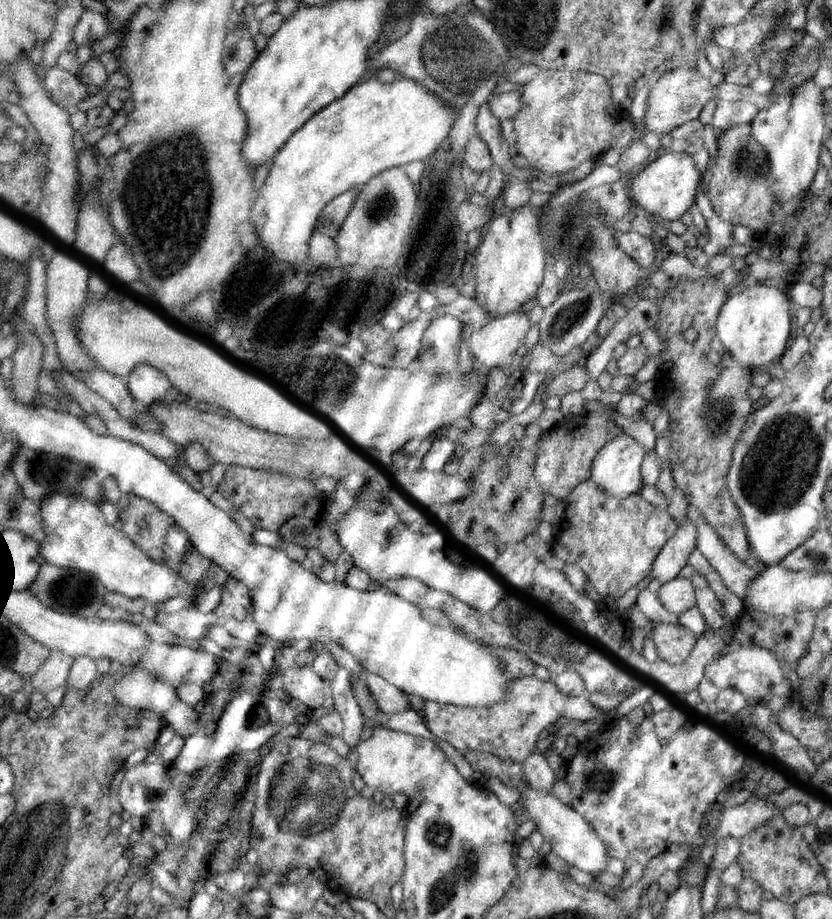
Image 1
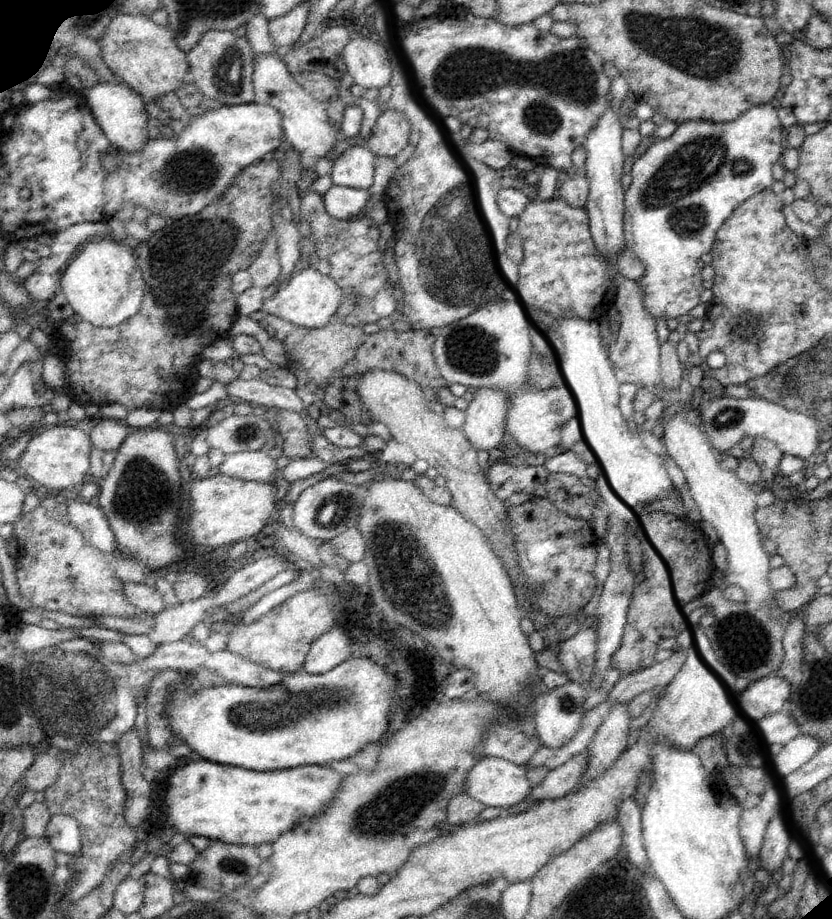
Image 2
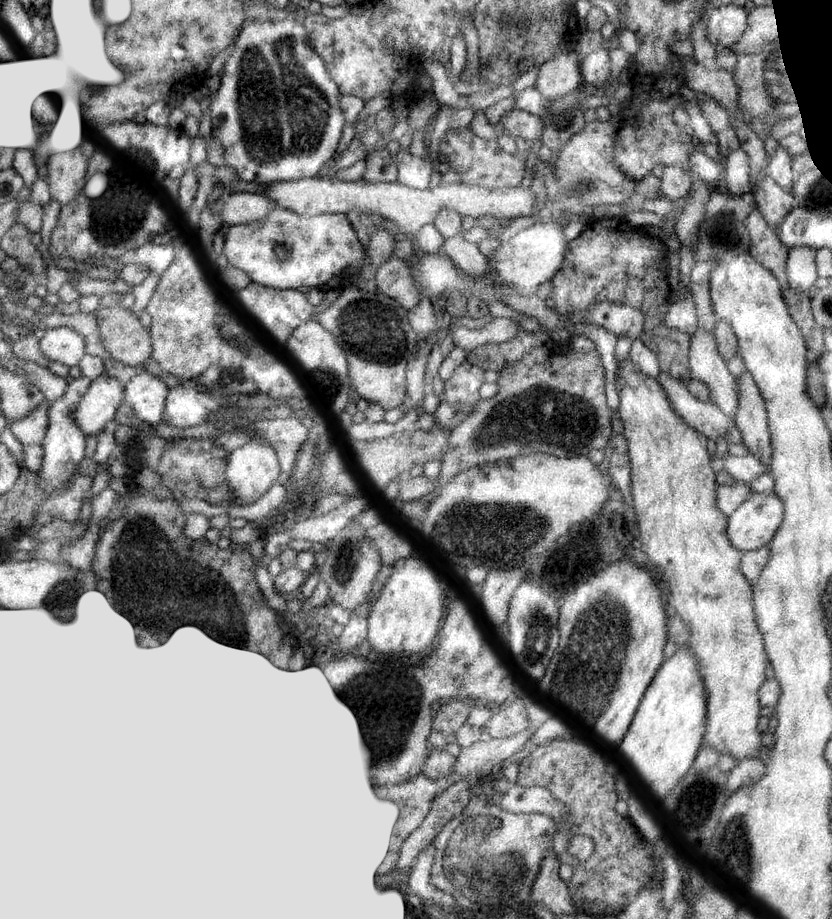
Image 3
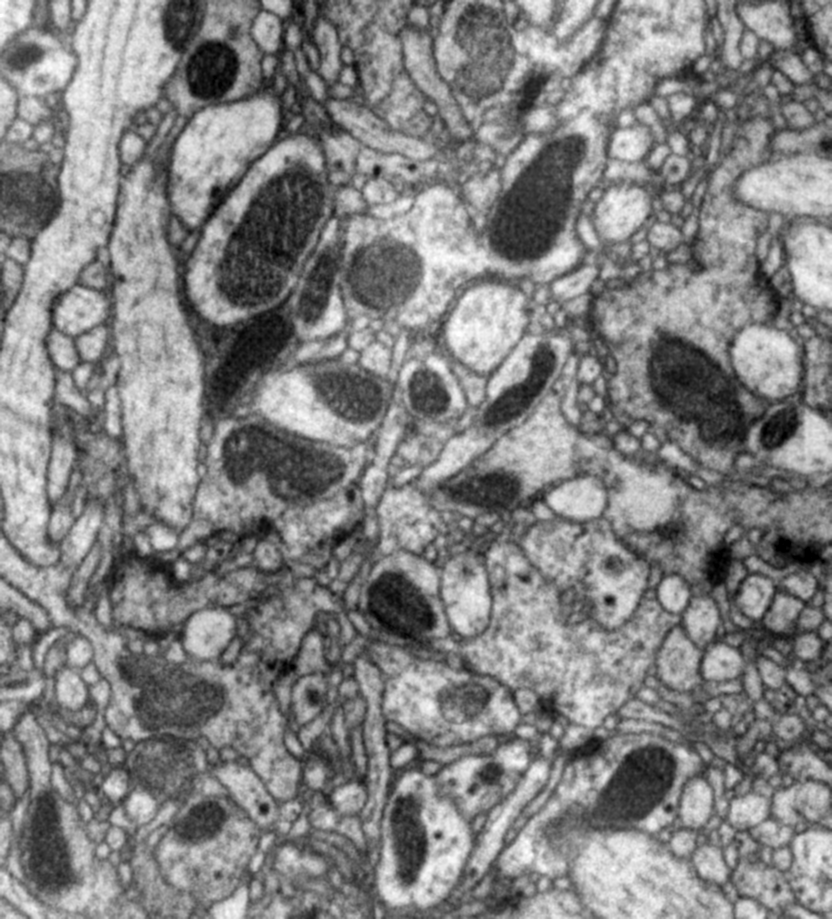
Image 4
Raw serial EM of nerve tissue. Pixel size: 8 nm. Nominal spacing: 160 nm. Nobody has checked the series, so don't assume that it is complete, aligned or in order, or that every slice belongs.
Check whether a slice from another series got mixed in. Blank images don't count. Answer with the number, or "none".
none

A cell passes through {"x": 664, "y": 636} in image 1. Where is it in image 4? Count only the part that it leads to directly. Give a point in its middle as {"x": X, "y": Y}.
{"x": 679, "y": 660}

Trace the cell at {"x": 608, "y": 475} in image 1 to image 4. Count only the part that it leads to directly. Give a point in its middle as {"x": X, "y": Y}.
{"x": 585, "y": 499}

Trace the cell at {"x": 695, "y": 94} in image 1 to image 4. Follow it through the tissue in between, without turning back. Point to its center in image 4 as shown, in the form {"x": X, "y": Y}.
{"x": 631, "y": 145}

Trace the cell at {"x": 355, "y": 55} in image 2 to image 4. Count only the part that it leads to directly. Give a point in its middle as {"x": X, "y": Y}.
{"x": 722, "y": 663}

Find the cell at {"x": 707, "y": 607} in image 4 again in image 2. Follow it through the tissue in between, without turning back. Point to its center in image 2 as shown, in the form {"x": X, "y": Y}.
{"x": 307, "y": 126}

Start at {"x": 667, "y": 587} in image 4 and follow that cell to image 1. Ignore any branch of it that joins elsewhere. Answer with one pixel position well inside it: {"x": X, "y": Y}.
{"x": 677, "y": 595}

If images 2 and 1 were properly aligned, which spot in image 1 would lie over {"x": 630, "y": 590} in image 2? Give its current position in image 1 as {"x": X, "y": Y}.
{"x": 185, "y": 519}

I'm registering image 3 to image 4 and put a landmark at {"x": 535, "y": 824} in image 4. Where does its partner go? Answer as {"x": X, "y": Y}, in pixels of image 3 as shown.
{"x": 179, "y": 160}

